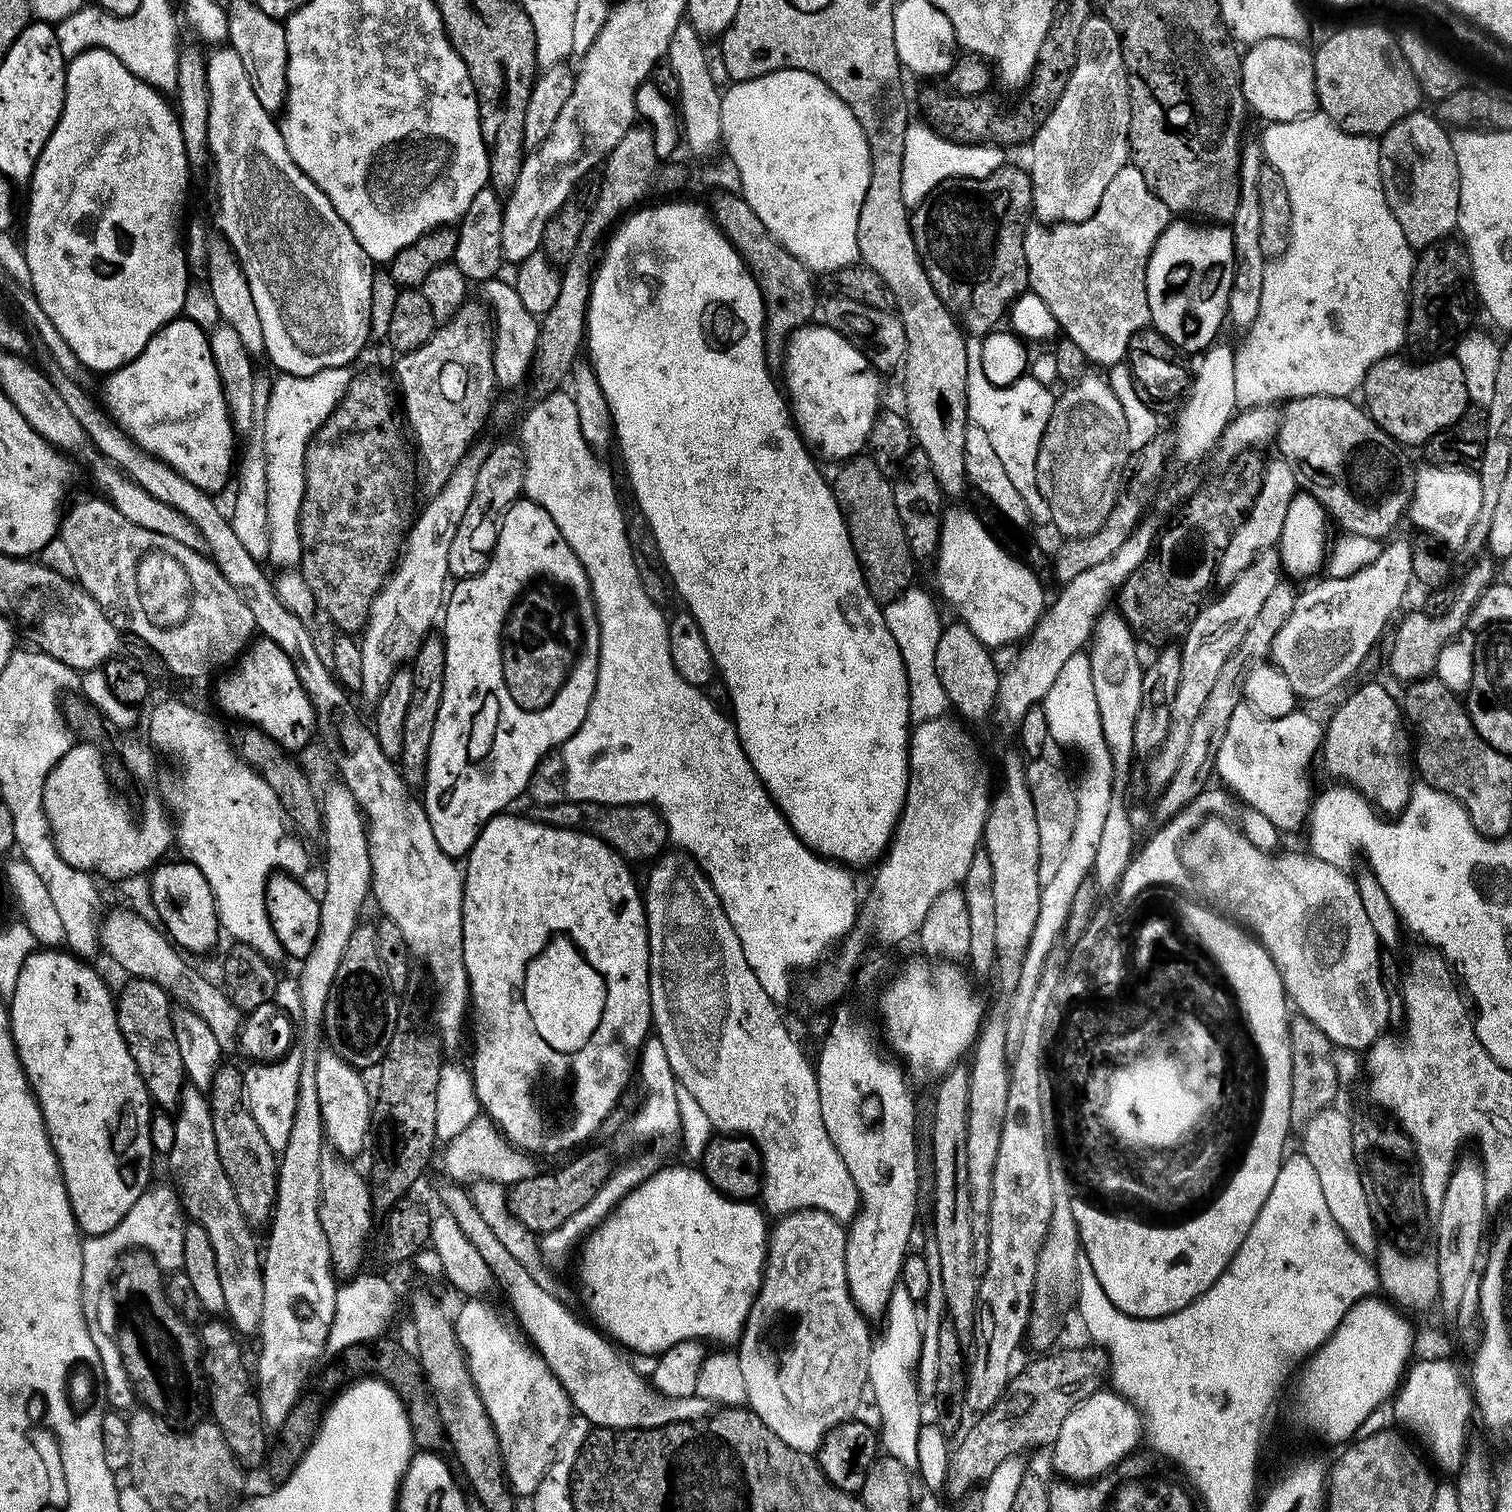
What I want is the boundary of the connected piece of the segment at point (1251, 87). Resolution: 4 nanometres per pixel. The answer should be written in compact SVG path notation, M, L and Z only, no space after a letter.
M1282 35L1268 37L1249 45L1241 55L1242 93L1247 107L1267 123L1294 121L1309 115L1317 105L1313 51L1300 46L1296 39Z

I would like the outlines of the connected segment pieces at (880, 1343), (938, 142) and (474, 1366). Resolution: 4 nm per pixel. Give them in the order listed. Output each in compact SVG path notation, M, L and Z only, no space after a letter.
M897 1283L891 1292L885 1318L886 1326L882 1336L878 1336L872 1343L871 1356L868 1359L868 1386L880 1418L878 1438L883 1451L898 1458L898 1462L912 1470L917 1467L918 1434L924 1422L924 1417L920 1414L920 1389L916 1379L921 1356L922 1320L917 1301L911 1298L901 1283Z
M927 122L909 123L906 130L906 146L902 154L902 198L904 203L915 206L922 203L943 180L975 180L994 174L994 170L1005 167L1004 152L991 148L988 142L961 142L941 136Z
M468 1298L464 1302L460 1313L455 1313L454 1316L458 1342L468 1360L474 1386L478 1386L478 1394L482 1394L486 1414L490 1414L490 1422L498 1434L498 1442L504 1455L504 1472L508 1475L511 1491L517 1497L531 1497L537 1486L549 1475L548 1467L556 1456L556 1447L568 1428L568 1419L574 1416L572 1403L558 1378L551 1372L550 1366L521 1335L517 1325L508 1316L509 1321L494 1305L487 1304L484 1298Z

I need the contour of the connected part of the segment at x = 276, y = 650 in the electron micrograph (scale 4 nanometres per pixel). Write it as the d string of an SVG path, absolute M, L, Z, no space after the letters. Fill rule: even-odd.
M264 637L255 639L240 654L228 671L223 673L225 676L216 684L216 700L226 715L237 716L240 720L248 719L247 723L251 727L260 729L261 732L267 734L269 738L276 741L285 750L307 746L308 739L314 736L312 703L305 695L304 688L300 685L300 679L297 678L292 660L281 650L277 643L270 642L269 639Z

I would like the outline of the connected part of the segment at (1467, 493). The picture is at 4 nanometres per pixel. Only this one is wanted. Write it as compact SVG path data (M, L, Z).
M1425 463L1425 468L1417 467L1412 481L1412 498L1406 513L1407 519L1417 524L1421 533L1436 536L1441 545L1459 549L1467 540L1467 534L1471 528L1476 528L1476 519L1485 511L1482 506L1482 486L1479 475L1475 471L1464 466L1453 466L1450 464Z

